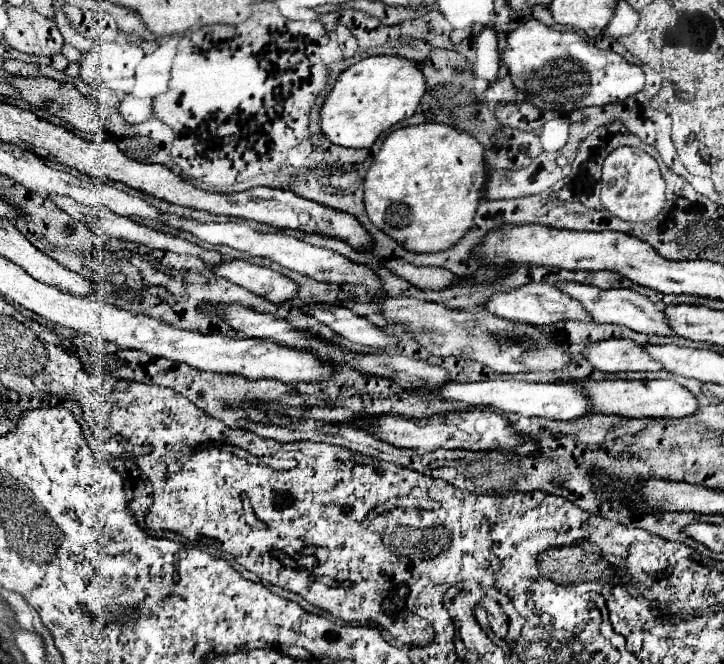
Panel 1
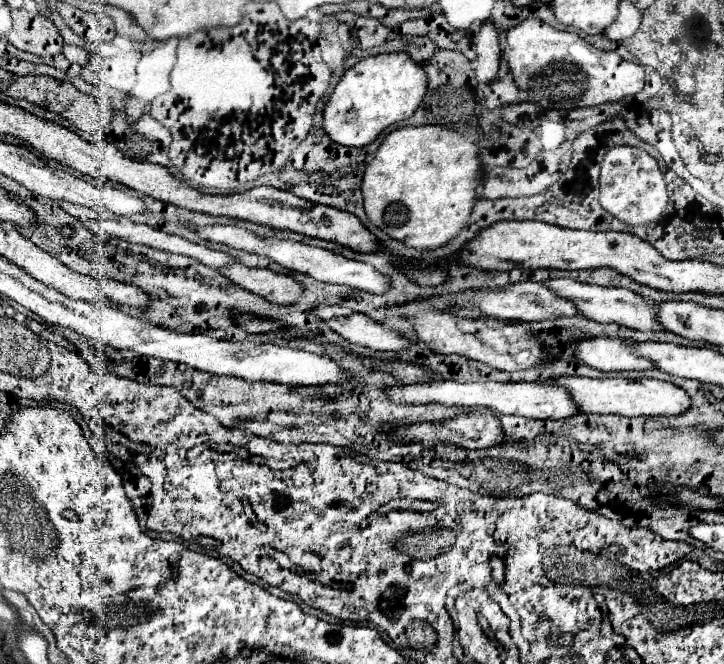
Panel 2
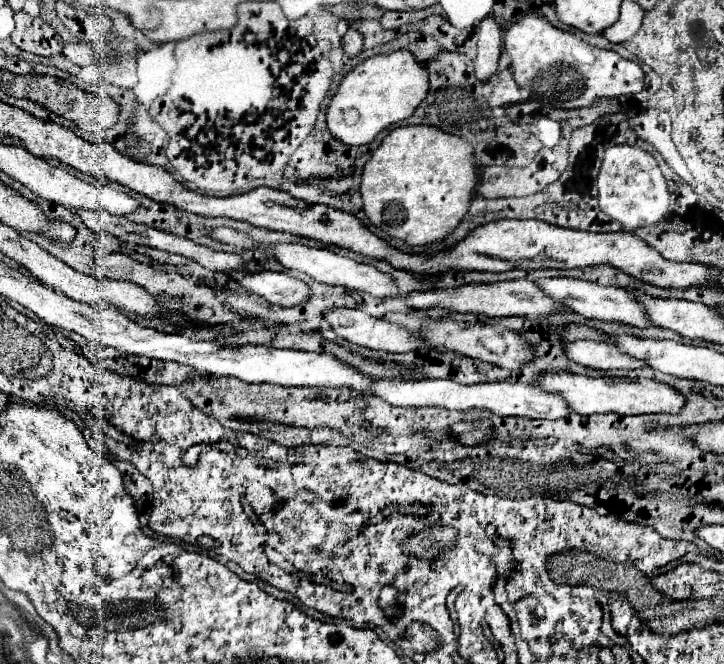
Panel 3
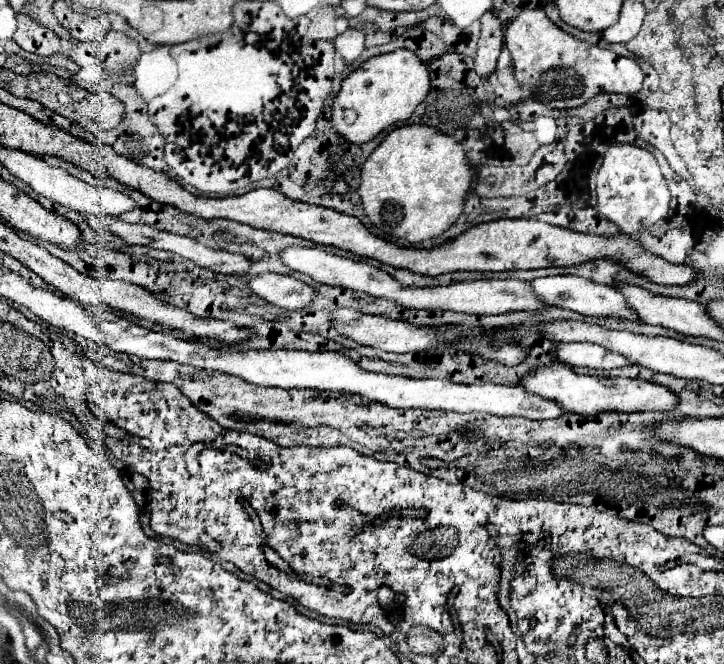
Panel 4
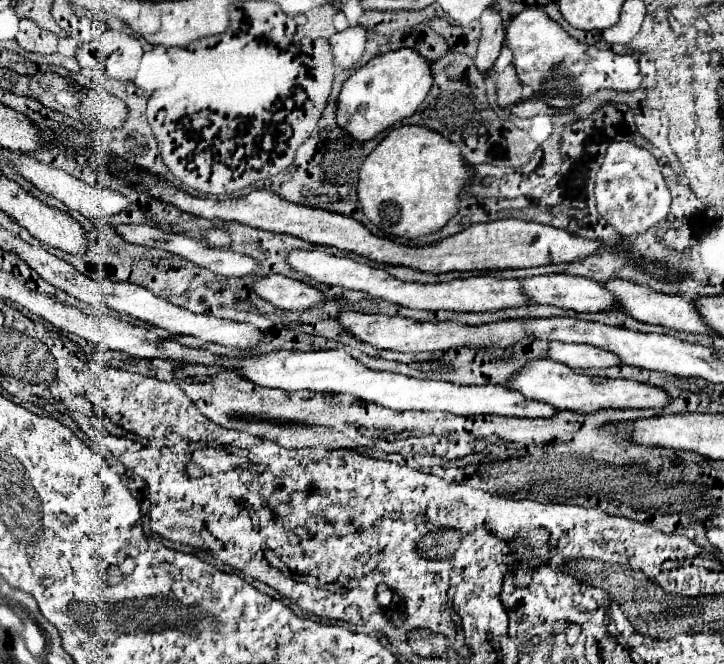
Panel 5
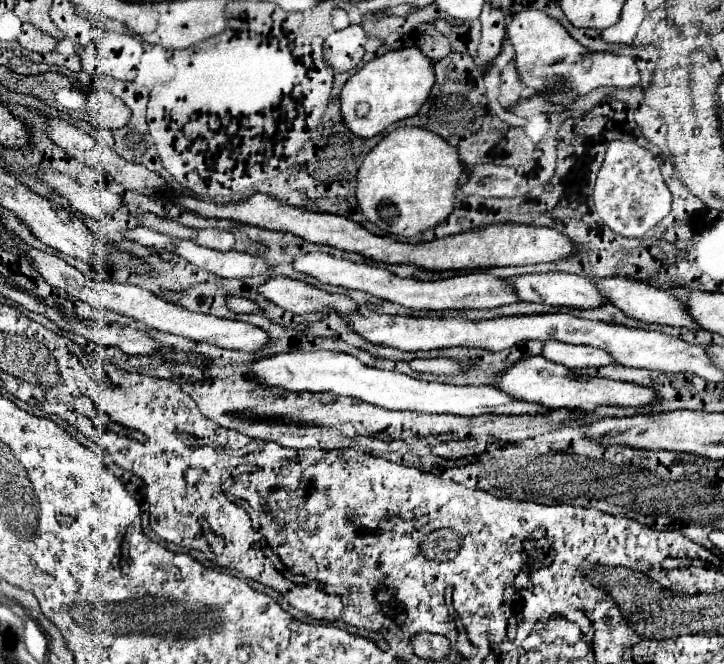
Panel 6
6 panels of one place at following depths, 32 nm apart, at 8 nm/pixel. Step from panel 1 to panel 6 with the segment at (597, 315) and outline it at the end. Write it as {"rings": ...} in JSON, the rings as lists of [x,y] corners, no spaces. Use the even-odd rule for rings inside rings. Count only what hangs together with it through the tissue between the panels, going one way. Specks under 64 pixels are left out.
{"rings":[[[548,272],[504,278],[520,300],[568,308],[596,308],[604,302],[596,286],[578,274]]]}

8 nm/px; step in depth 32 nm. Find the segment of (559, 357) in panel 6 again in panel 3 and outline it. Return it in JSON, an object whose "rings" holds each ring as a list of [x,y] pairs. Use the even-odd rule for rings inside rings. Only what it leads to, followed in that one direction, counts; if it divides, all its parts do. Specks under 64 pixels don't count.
{"rings":[[[578,340],[572,344],[564,344],[562,352],[568,360],[596,370],[614,370],[614,368],[642,368],[644,362],[622,354],[608,342],[590,342]]]}

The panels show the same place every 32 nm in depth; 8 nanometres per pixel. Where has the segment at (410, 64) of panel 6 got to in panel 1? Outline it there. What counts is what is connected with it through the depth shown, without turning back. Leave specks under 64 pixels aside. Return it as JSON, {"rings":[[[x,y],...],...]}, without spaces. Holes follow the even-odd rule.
{"rings":[[[400,56],[364,58],[338,76],[338,82],[324,100],[320,112],[322,132],[332,144],[344,148],[370,148],[384,130],[416,112],[424,90],[424,74],[412,60],[402,60]]]}

